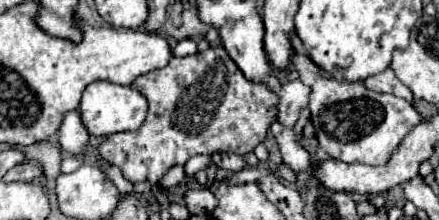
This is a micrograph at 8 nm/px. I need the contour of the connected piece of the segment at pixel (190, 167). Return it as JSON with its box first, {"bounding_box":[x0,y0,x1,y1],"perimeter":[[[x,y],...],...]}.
{"bounding_box":[185,154,215,178],"perimeter":[[[201,154],[191,156],[185,164],[185,174],[187,174],[187,178],[193,178],[199,170],[207,170],[207,166],[211,166],[211,164],[215,164],[211,156],[201,156]]]}

